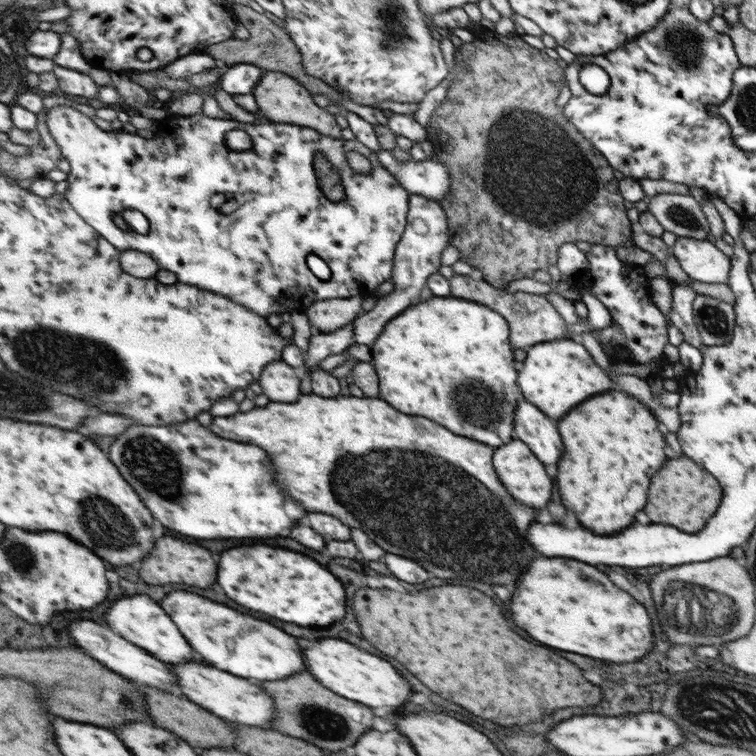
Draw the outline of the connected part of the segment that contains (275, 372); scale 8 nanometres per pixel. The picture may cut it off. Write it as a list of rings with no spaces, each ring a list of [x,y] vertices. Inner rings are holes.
[[[281,360],[269,362],[269,366],[265,366],[265,374],[261,374],[257,384],[273,402],[293,402],[299,396],[299,380],[295,372]]]

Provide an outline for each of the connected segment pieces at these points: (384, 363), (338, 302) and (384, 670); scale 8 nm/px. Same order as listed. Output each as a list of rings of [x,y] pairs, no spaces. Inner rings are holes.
[[[431,296],[427,302],[415,304],[411,308],[405,308],[399,316],[391,318],[383,332],[375,338],[373,346],[369,346],[371,356],[373,356],[373,366],[377,370],[377,378],[379,378],[379,398],[389,402],[389,406],[397,406],[397,410],[401,410],[403,414],[413,414],[413,416],[425,416],[425,418],[433,418],[433,422],[441,422],[441,426],[449,426],[449,430],[453,430],[453,434],[465,434],[465,438],[477,438],[477,442],[485,442],[489,446],[501,446],[505,442],[511,440],[511,416],[513,416],[513,408],[515,402],[519,398],[519,390],[515,386],[515,378],[517,378],[517,370],[513,368],[513,356],[509,350],[509,326],[505,322],[505,318],[496,311],[487,308],[487,306],[479,306],[480,303],[465,302],[463,299],[453,296],[435,297]]]
[[[363,297],[327,298],[315,301],[305,309],[305,316],[314,333],[327,334],[349,324],[359,312],[362,312]]]
[[[333,638],[313,640],[309,648],[301,648],[301,654],[305,654],[305,670],[333,694],[368,707],[389,706],[392,710],[401,710],[401,704],[409,692],[409,684],[385,660]]]

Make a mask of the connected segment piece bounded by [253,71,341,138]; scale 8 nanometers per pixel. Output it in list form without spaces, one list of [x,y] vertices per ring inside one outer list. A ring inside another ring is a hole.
[[[264,71],[261,80],[253,88],[253,96],[255,96],[254,101],[257,102],[258,112],[273,122],[309,127],[326,137],[341,136],[341,128],[337,126],[337,122],[333,118],[333,110],[315,106],[309,90],[285,74],[278,71]]]

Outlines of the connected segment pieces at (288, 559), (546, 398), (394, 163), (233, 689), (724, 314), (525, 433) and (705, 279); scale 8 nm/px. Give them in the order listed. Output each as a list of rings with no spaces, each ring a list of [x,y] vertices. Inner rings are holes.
[[[239,546],[219,554],[217,586],[235,604],[297,626],[327,626],[345,612],[343,586],[315,560],[269,546]]]
[[[563,338],[531,345],[525,351],[525,364],[521,364],[521,382],[517,382],[517,386],[521,386],[521,394],[525,394],[529,402],[537,402],[537,406],[541,406],[549,418],[561,418],[569,408],[583,400],[589,400],[597,394],[609,394],[609,390],[613,390],[613,378],[609,378],[609,370],[605,370],[605,366],[597,366],[597,358],[589,354],[589,346],[581,346],[581,340],[574,342],[570,338]]]
[[[380,149],[378,156],[381,166],[397,179],[409,194],[419,195],[428,199],[439,200],[449,192],[451,186],[447,165],[435,158],[425,158],[422,161],[395,160],[391,152]]]
[[[197,662],[167,664],[167,666],[169,665],[175,674],[175,682],[181,690],[181,695],[196,703],[197,706],[204,708],[229,724],[235,722],[234,725],[237,726],[249,726],[251,724],[255,727],[269,728],[267,722],[271,722],[269,718],[273,716],[273,706],[271,706],[273,702],[267,698],[267,694],[261,688],[249,684],[245,678],[237,678],[233,674],[221,672],[217,668],[203,666]]]
[[[696,295],[692,302],[692,318],[704,345],[721,346],[731,339],[735,324],[731,304],[710,296]]]
[[[521,400],[517,402],[517,434],[521,442],[541,458],[545,464],[555,464],[563,452],[555,422],[543,416],[533,404]]]
[[[677,237],[670,253],[690,280],[715,285],[728,282],[731,258],[708,239]]]

